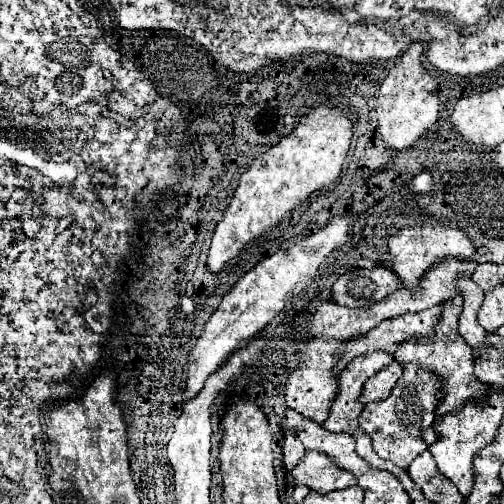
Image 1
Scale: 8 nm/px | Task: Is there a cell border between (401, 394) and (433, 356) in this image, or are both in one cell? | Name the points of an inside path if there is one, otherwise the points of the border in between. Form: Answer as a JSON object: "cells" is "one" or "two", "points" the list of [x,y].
{"cells":"two","points":[[403,367],[421,367],[426,371],[431,371],[440,379],[441,397],[436,405],[436,419]]}

